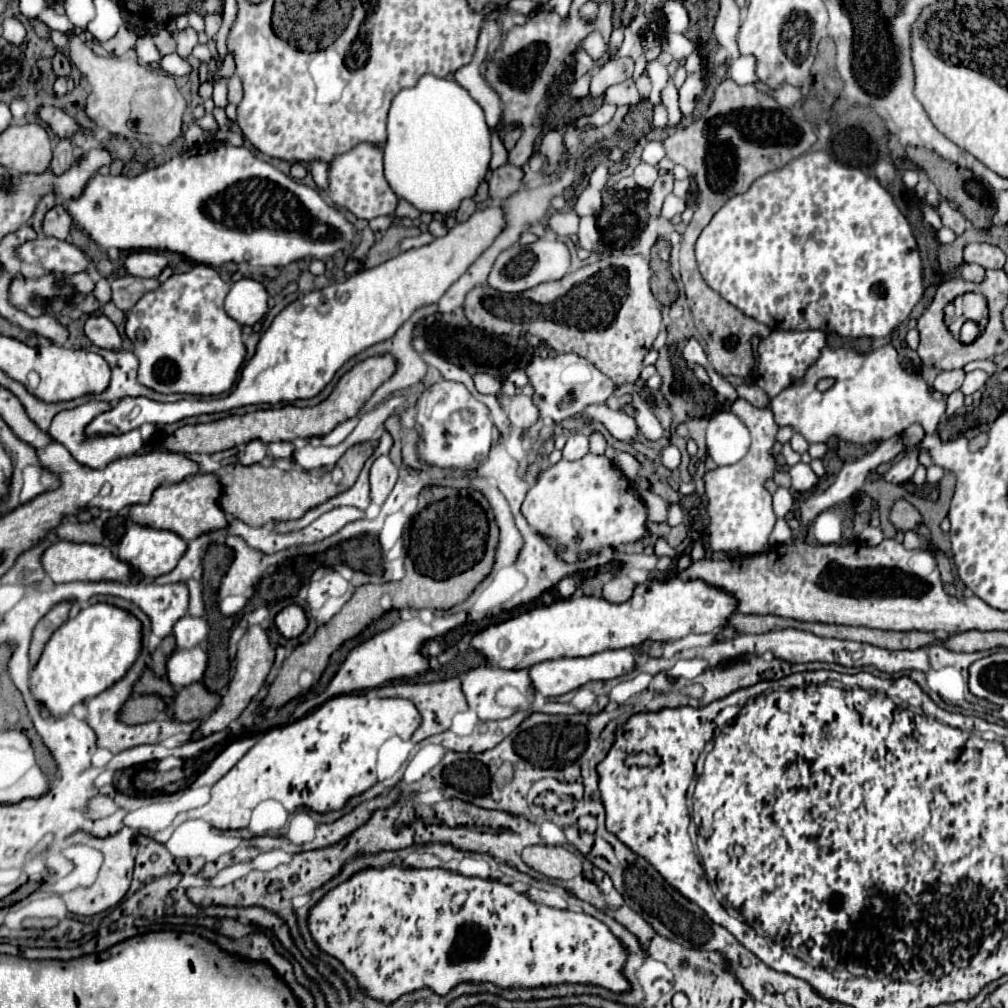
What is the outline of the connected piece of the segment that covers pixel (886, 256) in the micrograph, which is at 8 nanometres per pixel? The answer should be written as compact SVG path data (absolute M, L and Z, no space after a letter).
M827 151L805 153L799 159L793 159L789 165L759 177L749 187L747 193L731 197L715 213L711 223L701 231L697 239L695 255L697 255L699 271L711 289L715 289L723 299L727 299L731 305L741 309L745 315L757 319L759 323L769 325L771 329L797 329L797 331L803 331L803 329L827 331L829 329L831 333L839 333L843 337L873 337L873 339L885 337L909 317L911 309L917 305L917 301L923 295L921 257L917 251L917 243L915 243L915 237L911 233L907 219L895 207L895 201L889 195L889 191L883 189L875 177L867 177L863 171L835 161L833 155Z

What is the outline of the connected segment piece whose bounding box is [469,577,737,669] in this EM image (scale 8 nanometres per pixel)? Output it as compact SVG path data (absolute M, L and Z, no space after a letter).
M679 577L649 579L635 587L633 597L625 603L609 603L595 597L559 599L551 605L525 611L507 621L489 625L471 637L471 647L493 667L529 669L535 663L561 657L595 655L607 649L637 647L645 639L673 641L689 633L721 633L735 613L737 601L721 589L709 587L703 581L683 581Z

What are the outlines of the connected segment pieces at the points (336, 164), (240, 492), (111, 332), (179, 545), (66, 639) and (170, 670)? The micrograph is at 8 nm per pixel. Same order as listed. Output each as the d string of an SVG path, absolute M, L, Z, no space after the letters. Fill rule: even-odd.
M361 143L335 157L329 165L329 195L337 207L351 211L359 219L371 221L381 215L393 215L397 207L397 195L391 191L391 185L383 175L383 151L369 143Z
M225 465L219 471L215 471L215 477L221 483L221 497L219 497L219 507L227 513L233 515L235 519L251 525L251 527L261 527L269 521L287 521L287 519L299 519L305 515L307 509L323 503L327 497L323 497L323 491L333 493L333 485L329 473L317 475L317 473L305 473L299 469L279 469L275 465Z
M103 313L91 315L91 319L85 323L85 335L97 347L105 347L105 349L119 349L121 347L121 335L119 335L117 327Z
M132 523L119 545L119 559L131 563L147 579L165 575L175 567L187 543L173 531L161 531Z
M97 603L91 607L85 607L79 611L75 619L65 621L47 641L39 661L31 667L29 673L29 689L37 705L45 705L51 713L51 717L59 719L71 711L73 705L83 703L85 699L91 699L99 693L103 693L107 687L117 683L127 669L135 663L137 655L141 651L141 623L127 611L107 605L107 603Z
M201 647L175 649L167 657L167 677L175 689L201 681L207 667L207 655Z

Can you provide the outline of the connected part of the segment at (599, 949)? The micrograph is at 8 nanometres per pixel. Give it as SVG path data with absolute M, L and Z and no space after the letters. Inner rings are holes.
M389 865L381 869L367 867L357 871L345 883L337 885L321 897L321 901L309 911L307 925L317 947L323 953L339 959L345 969L355 975L359 987L371 999L385 1005L397 1001L405 993L415 993L425 987L437 995L447 995L459 983L493 983L503 989L591 983L615 993L631 991L631 983L623 975L629 949L623 947L621 939L617 939L603 921L587 913L573 913L549 905L539 905L527 899L527 895L495 879L463 877L441 867L413 869ZM463 889L469 889L469 899L459 909L459 913L453 913L449 899L453 893Z

